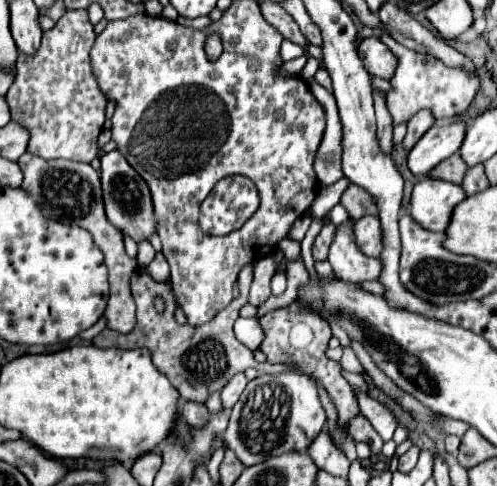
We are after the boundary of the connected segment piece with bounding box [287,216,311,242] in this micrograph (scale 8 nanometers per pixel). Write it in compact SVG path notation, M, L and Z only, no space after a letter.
M307 216L299 218L299 220L291 226L287 238L289 238L289 240L297 240L297 242L301 242L303 236L305 236L305 232L307 232L307 228L309 228L309 224L311 224L311 218L307 218Z

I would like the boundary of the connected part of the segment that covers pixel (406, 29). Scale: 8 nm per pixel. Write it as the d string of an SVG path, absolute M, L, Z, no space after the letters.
M391 2L381 6L379 20L383 24L383 30L391 38L395 38L399 44L403 44L405 48L431 54L431 56L447 62L447 66L471 66L473 64L467 56L463 56L461 52L451 48L443 38L429 32L407 12L397 10Z

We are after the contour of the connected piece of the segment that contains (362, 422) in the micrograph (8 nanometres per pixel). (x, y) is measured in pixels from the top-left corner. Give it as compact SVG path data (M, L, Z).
M359 416L359 418L355 418L355 420L351 422L351 436L353 436L357 442L369 444L371 456L381 454L383 440L381 440L381 436L373 430L373 426L369 424L369 420L367 420L365 416Z

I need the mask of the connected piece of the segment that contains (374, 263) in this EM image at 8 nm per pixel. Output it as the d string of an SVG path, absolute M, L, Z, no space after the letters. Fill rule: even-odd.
M353 218L337 226L327 258L333 266L333 272L345 278L347 282L377 280L383 270L379 258L369 258L357 248L355 234L353 234Z

